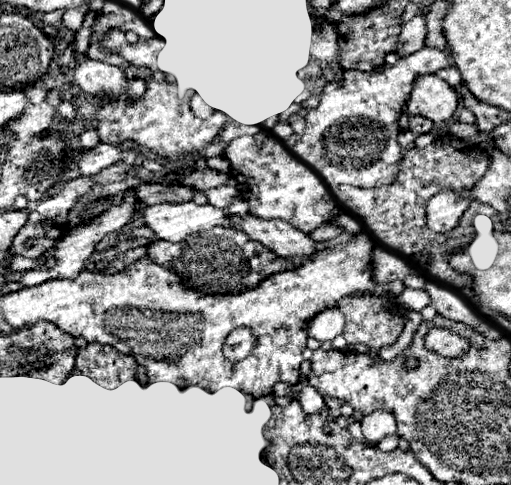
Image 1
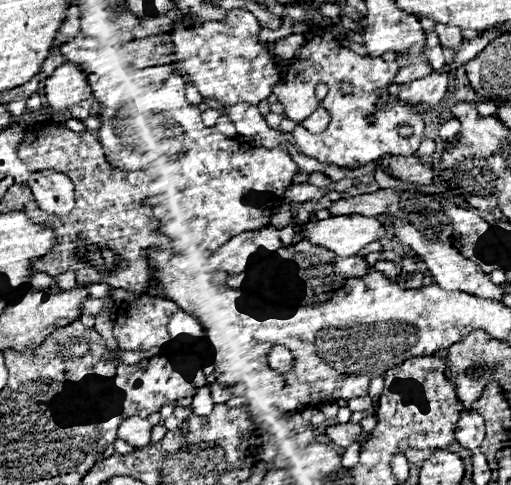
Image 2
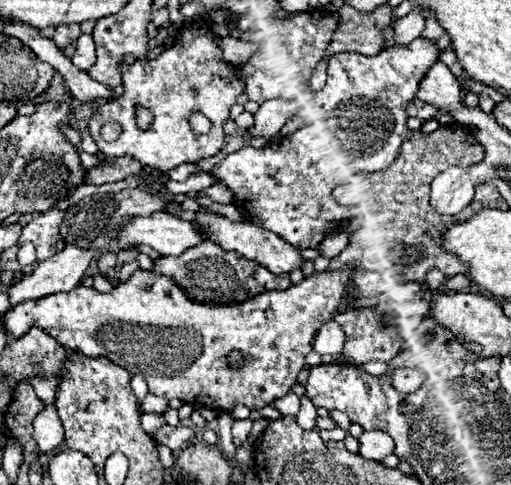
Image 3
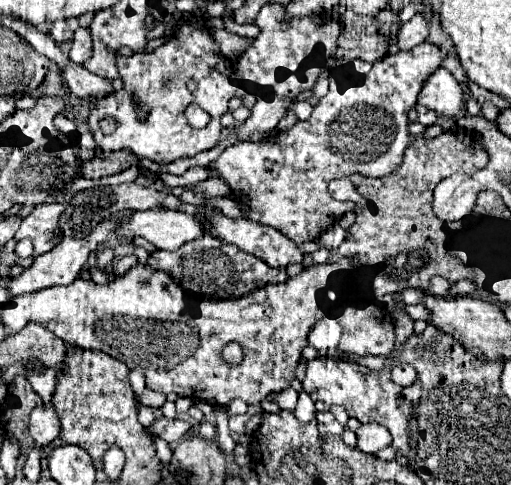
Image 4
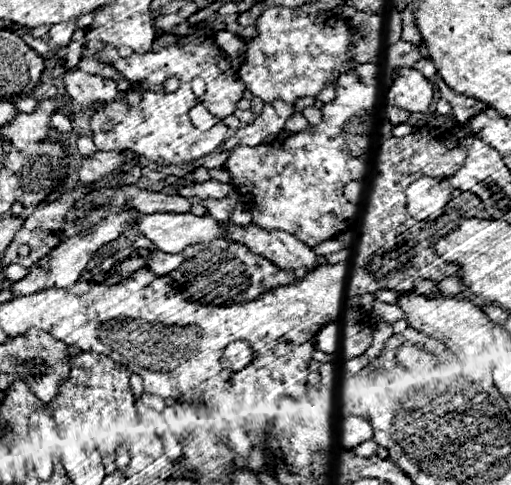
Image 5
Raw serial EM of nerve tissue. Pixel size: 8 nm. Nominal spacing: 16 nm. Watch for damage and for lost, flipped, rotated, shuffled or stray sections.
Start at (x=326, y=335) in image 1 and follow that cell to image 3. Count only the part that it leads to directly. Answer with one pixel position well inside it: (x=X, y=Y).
(x=330, y=340)

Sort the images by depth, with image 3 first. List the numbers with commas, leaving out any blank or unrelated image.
3, 4, 2, 5, 1

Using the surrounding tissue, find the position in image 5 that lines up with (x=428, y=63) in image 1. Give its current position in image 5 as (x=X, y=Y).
(x=405, y=55)

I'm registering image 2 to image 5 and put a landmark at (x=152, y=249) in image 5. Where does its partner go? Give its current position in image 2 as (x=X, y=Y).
(x=365, y=253)

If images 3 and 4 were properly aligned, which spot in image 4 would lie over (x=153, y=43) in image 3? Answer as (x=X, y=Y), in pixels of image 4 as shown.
(x=150, y=37)

